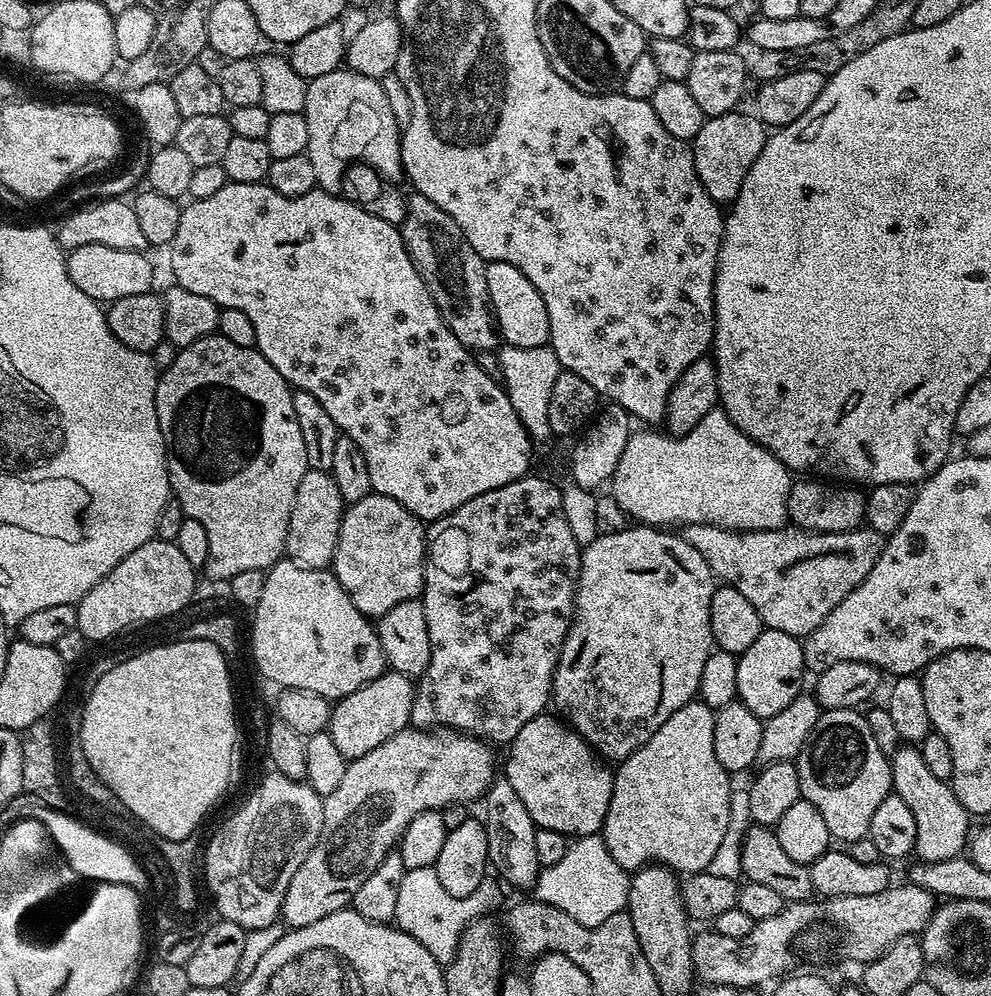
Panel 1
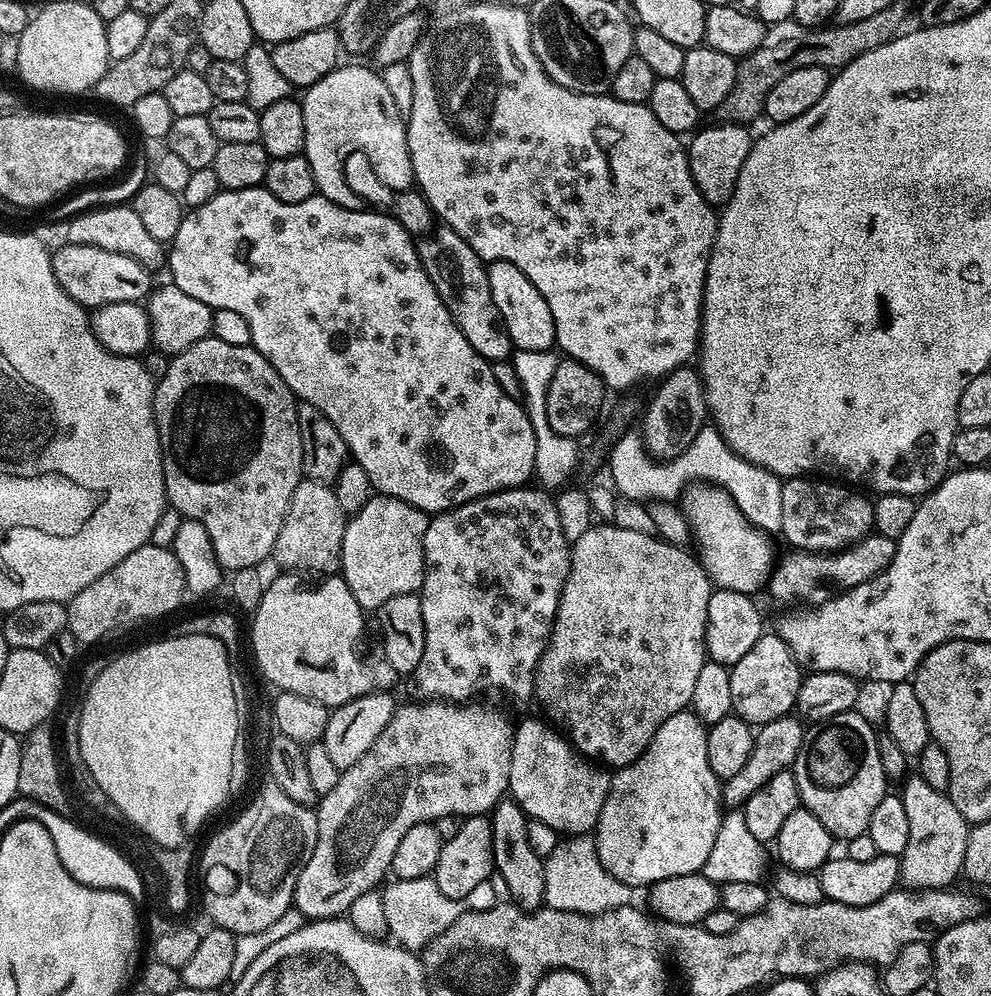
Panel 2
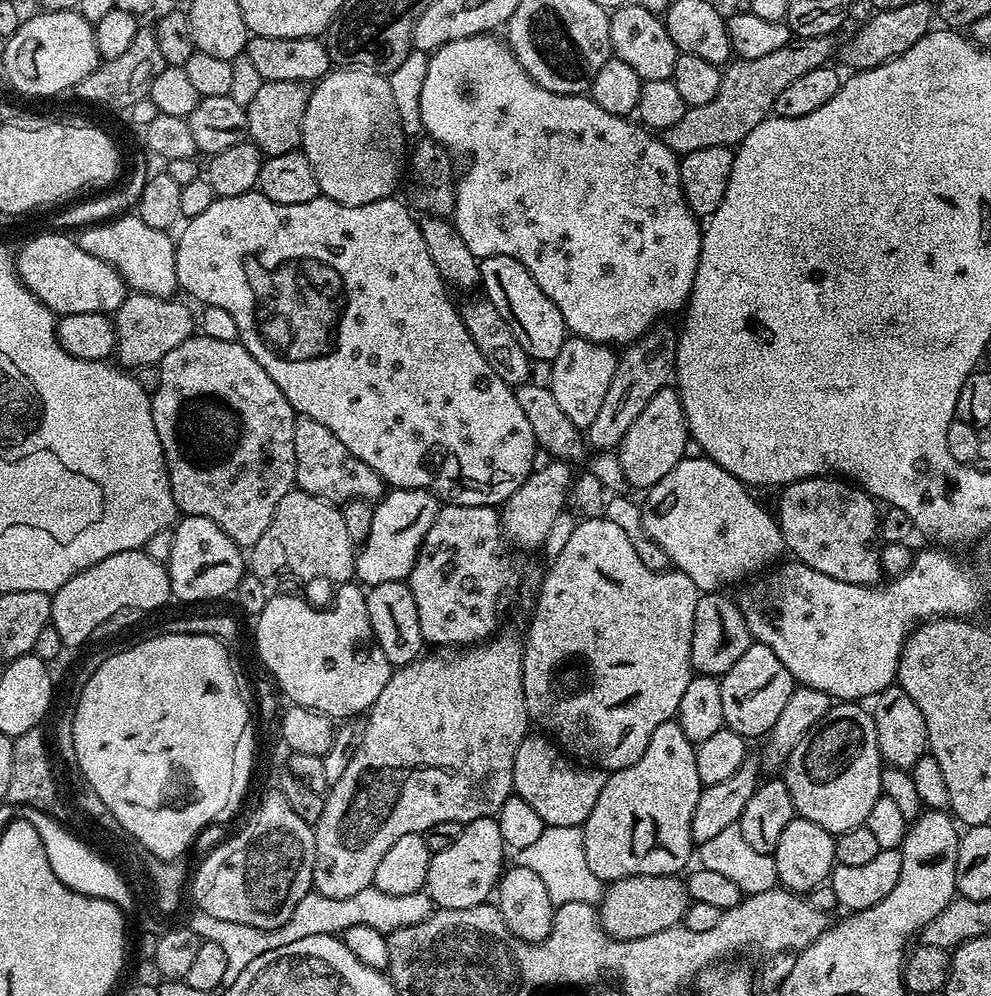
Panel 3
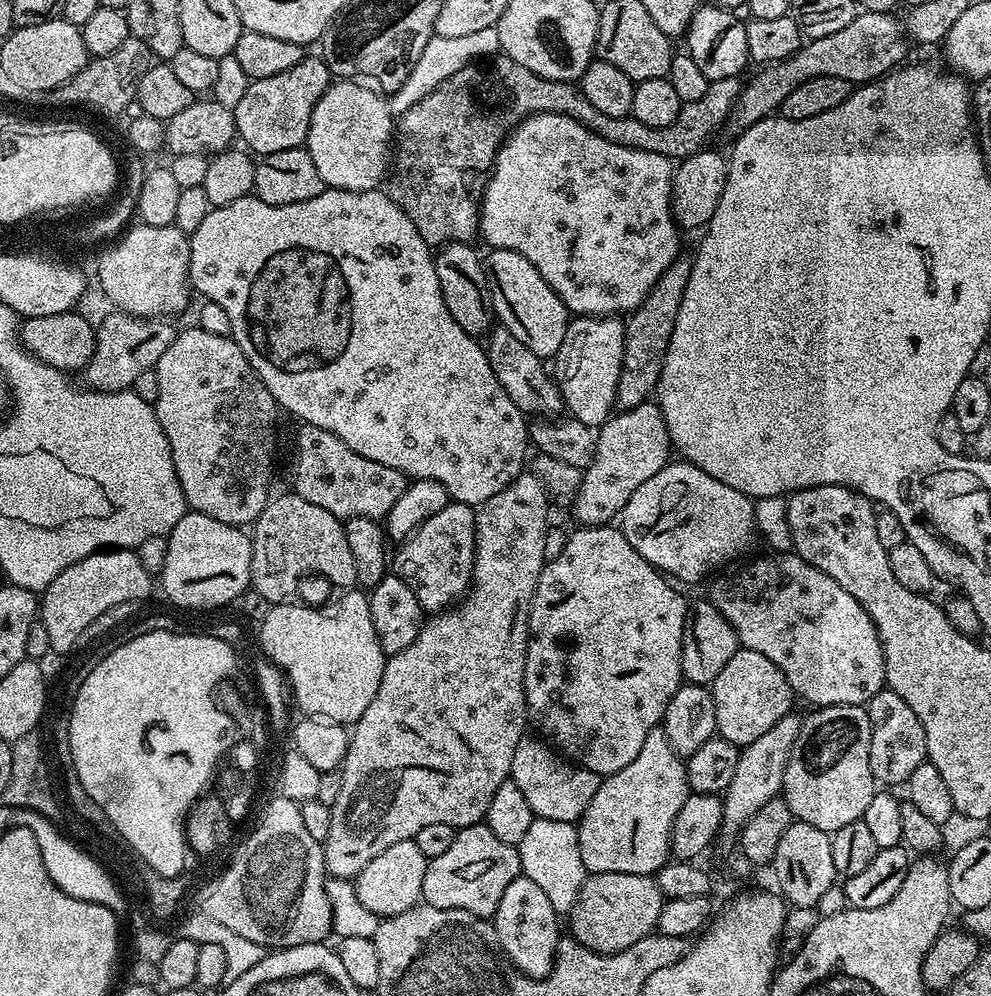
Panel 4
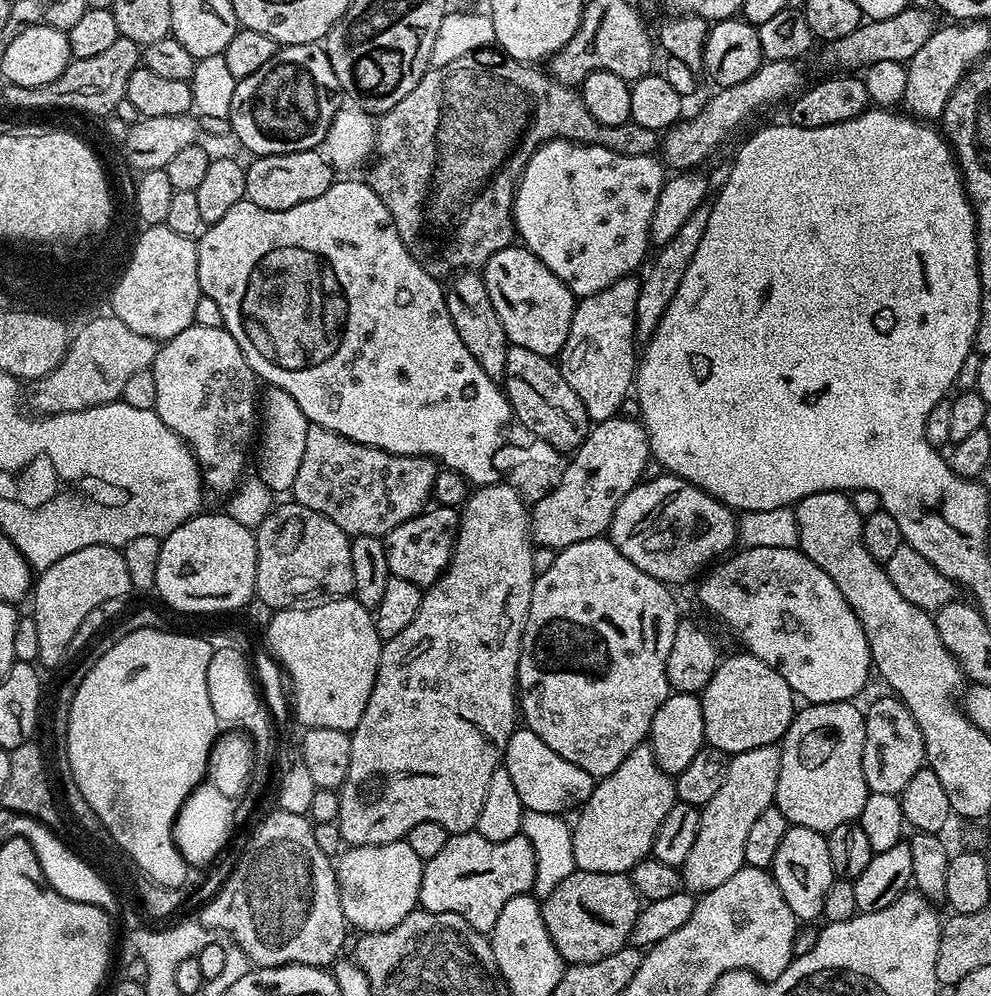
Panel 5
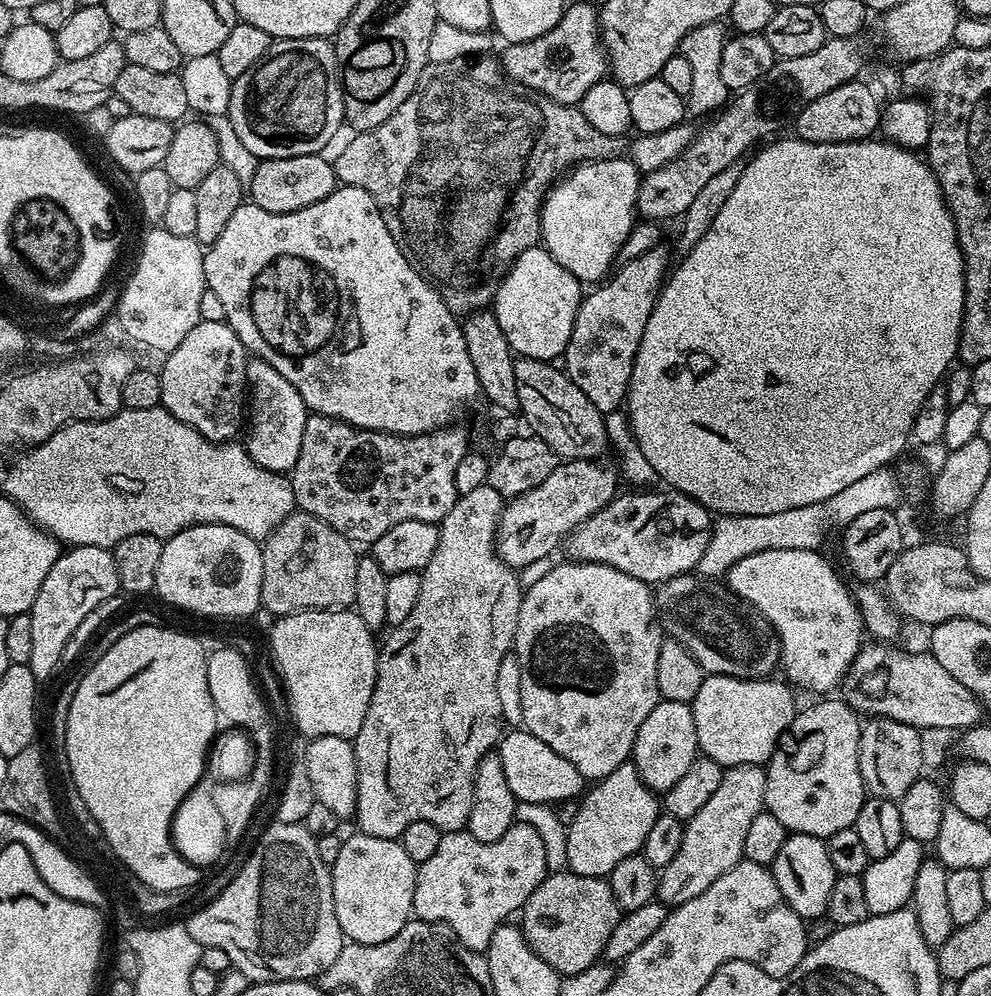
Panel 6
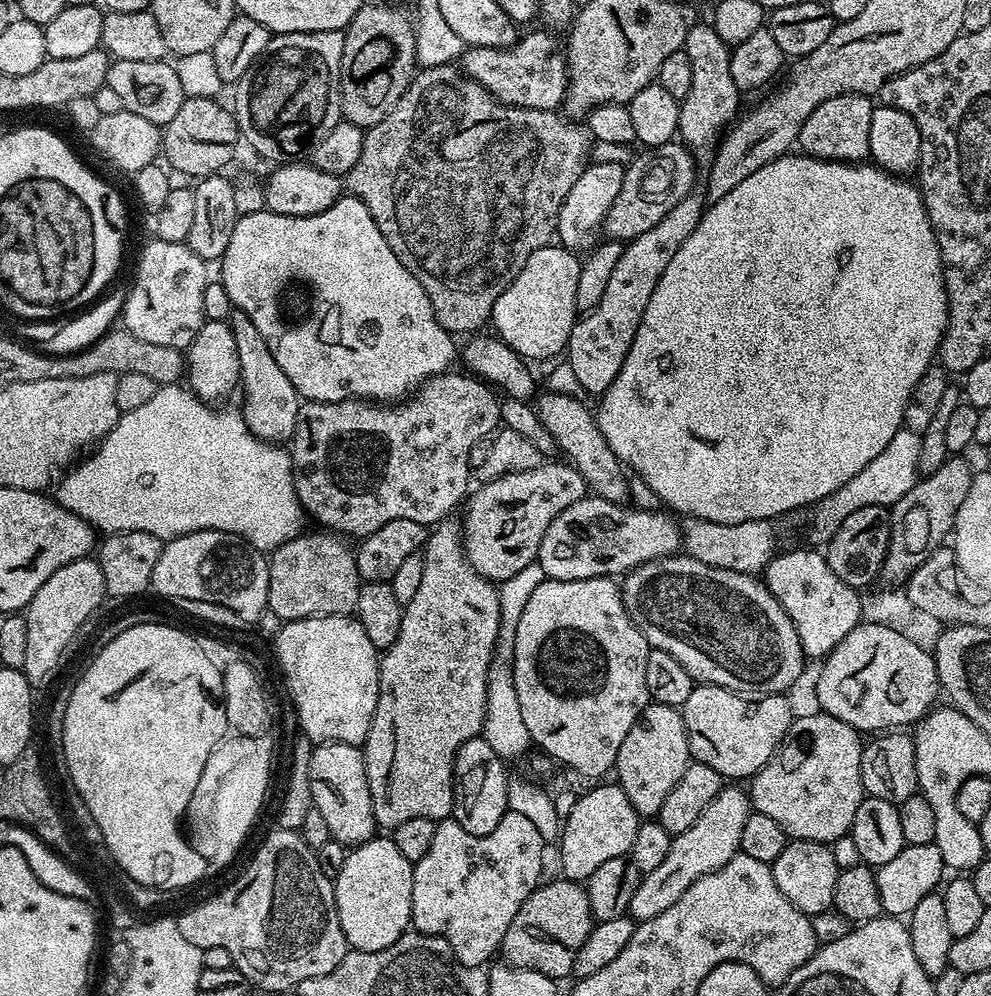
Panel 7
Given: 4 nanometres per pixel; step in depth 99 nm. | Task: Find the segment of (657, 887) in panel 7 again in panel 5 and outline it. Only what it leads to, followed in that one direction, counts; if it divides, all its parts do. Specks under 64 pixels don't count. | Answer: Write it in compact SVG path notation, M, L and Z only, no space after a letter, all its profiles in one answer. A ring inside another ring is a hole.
M777 745L758 746L758 750L737 752L728 761L726 779L722 786L700 809L698 822L698 838L694 838L694 846L686 858L682 869L682 884L687 891L693 894L703 894L714 890L714 886L722 886L726 878L734 878L740 868L745 867L746 837L754 818L762 814L762 810L773 807L776 798L776 789L780 787L780 749Z

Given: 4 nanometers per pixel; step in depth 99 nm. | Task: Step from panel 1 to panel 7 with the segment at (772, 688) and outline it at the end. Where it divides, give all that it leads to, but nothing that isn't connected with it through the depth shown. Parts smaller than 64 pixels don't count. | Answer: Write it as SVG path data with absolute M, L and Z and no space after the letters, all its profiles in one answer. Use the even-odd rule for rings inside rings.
M697 683L692 689L690 698L686 698L682 705L692 760L697 764L710 766L710 770L718 770L718 774L728 782L744 782L740 780L747 781L755 777L757 772L764 770L766 762L776 753L776 749L784 741L784 735L788 733L788 728L794 722L792 704L788 698L784 694L760 694L755 698L749 698L747 695L726 690L722 686Z

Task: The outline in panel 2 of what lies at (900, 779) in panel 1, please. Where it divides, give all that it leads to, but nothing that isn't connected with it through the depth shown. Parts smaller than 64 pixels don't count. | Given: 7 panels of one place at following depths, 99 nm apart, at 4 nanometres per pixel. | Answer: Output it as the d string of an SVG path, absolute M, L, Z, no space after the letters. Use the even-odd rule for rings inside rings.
M909 775L903 783L904 792L899 793L902 806L906 806L906 819L910 822L910 838L906 842L906 850L900 858L900 878L903 887L908 890L944 890L952 884L963 873L964 859L966 858L966 842L968 841L968 829L970 825L962 814L958 814L958 809L954 807L954 802L950 802L947 792L934 790L927 785L925 780L918 775Z

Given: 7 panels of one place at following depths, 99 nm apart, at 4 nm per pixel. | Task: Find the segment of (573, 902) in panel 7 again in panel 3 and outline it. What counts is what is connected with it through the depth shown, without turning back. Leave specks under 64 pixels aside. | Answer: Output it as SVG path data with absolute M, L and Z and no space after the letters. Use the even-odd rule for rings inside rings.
M679 875L622 878L611 881L598 901L600 925L619 940L646 938L646 934L677 927L688 913L689 903L688 885Z

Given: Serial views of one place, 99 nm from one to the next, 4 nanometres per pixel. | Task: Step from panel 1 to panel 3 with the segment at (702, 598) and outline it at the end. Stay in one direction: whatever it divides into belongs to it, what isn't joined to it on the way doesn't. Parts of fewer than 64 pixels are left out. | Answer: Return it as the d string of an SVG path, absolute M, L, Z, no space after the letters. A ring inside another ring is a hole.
M604 516L584 518L577 523L574 534L566 541L562 554L551 557L548 573L536 596L536 609L532 612L532 621L528 624L528 637L523 637L524 646L524 697L529 721L536 724L541 733L547 734L569 757L595 766L605 773L611 774L638 762L642 758L642 750L650 746L650 734L662 726L662 722L673 719L678 710L678 702L682 702L682 694L686 686L690 686L694 675L690 646L694 634L694 610L698 610L698 598L702 592L686 574L677 570L655 572L650 570L638 558L637 541L627 536L618 525L605 519Z

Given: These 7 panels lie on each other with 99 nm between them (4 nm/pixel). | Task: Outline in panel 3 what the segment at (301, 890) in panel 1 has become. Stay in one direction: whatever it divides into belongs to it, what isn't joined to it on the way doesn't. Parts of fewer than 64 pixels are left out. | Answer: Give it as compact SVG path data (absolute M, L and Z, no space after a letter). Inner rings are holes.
M497 634L481 643L465 646L459 650L436 650L433 656L421 655L414 662L401 664L395 669L386 682L382 694L378 694L378 702L374 702L366 713L364 720L364 733L359 746L354 750L350 758L350 766L342 773L338 782L330 785L324 796L324 809L322 818L314 826L316 834L316 853L314 854L314 870L312 871L313 889L326 898L350 898L358 894L358 890L366 890L373 887L372 879L374 870L378 870L378 862L398 838L405 834L422 834L430 830L430 826L437 822L458 822L469 824L474 818L495 817L500 807L506 803L508 797L513 795L514 789L514 754L518 754L518 746L522 746L524 737L529 735L530 721L526 710L526 698L524 697L524 646L519 639L512 636Z

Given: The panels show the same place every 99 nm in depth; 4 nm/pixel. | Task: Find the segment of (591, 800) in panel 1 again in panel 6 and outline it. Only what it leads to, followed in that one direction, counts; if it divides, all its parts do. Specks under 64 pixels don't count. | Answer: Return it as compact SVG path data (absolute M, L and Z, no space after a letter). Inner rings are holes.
M526 730L519 731L505 731L498 745L498 755L502 770L506 773L510 794L514 794L514 798L521 804L561 806L567 800L575 801L585 791L584 776L578 774L577 768L571 762L566 762L562 754L550 750L542 738L534 738L534 734Z

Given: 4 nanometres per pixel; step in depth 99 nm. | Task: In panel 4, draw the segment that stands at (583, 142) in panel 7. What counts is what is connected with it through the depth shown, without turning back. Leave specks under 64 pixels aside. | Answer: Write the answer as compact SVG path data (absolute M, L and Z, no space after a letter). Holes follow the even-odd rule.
M497 54L483 62L468 64L458 74L454 74L446 82L442 82L422 98L410 110L398 117L394 128L394 163L386 180L386 191L389 198L418 226L418 234L429 246L443 246L456 241L472 242L480 231L480 201L484 188L488 185L488 177L500 146L508 139L513 128L528 116L537 116L540 112L562 112L585 124L594 134L606 138L606 142L614 142L618 146L630 146L634 150L646 150L646 154L662 154L668 160L679 162L695 152L703 152L709 147L712 135L720 127L729 123L733 108L740 99L741 81L737 78L722 78L709 83L706 94L689 104L681 103L678 118L670 122L670 126L646 126L646 122L638 122L631 114L610 118L610 114L602 114L602 110L594 110L586 94L582 94L579 83L566 80L551 80L534 74L534 70L526 70L526 66L518 66L503 54Z

